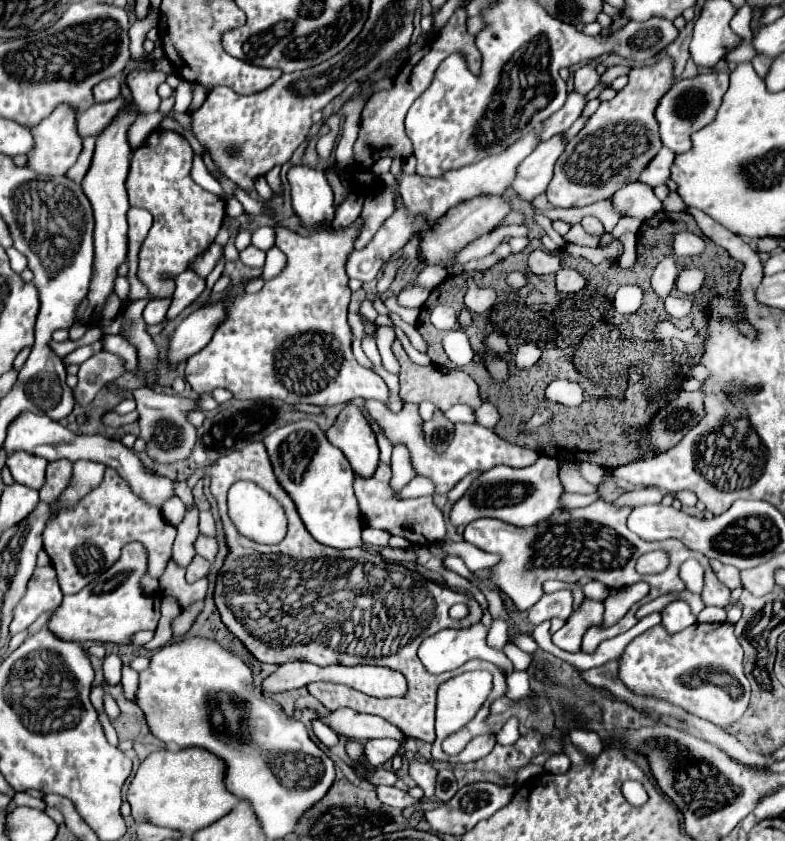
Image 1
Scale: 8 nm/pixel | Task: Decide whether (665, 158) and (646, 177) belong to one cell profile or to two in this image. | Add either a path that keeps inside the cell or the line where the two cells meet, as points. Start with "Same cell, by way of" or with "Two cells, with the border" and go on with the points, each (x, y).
Same cell, by way of (652, 168)

